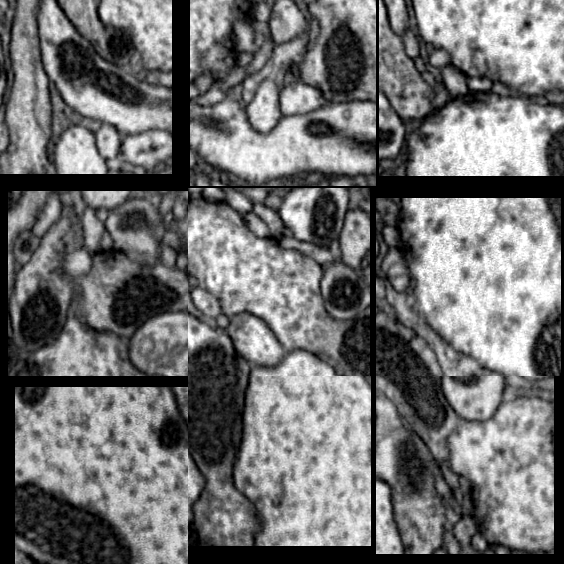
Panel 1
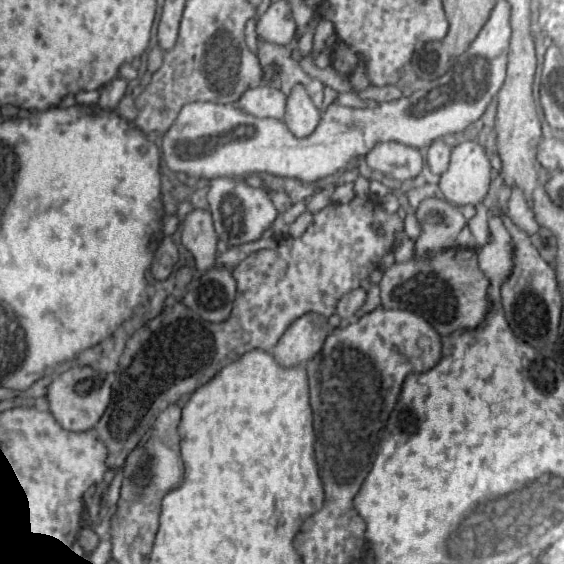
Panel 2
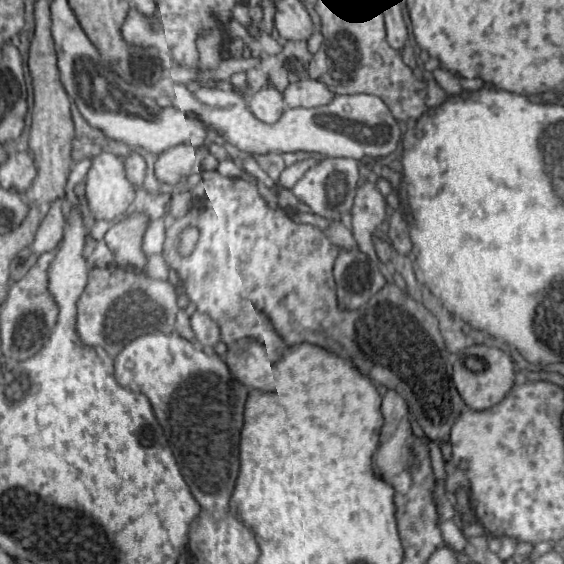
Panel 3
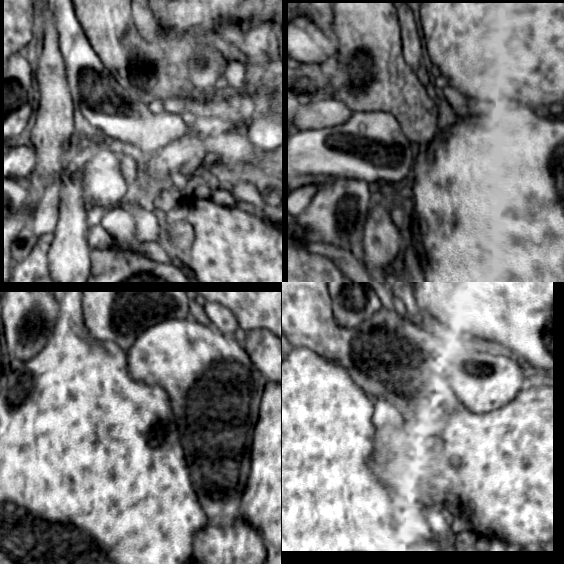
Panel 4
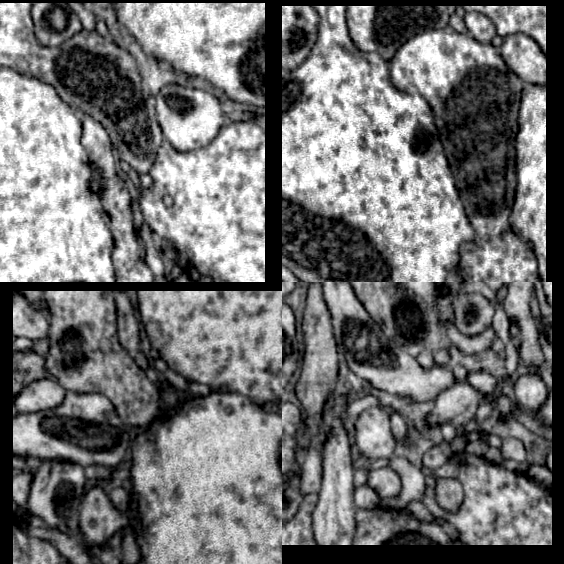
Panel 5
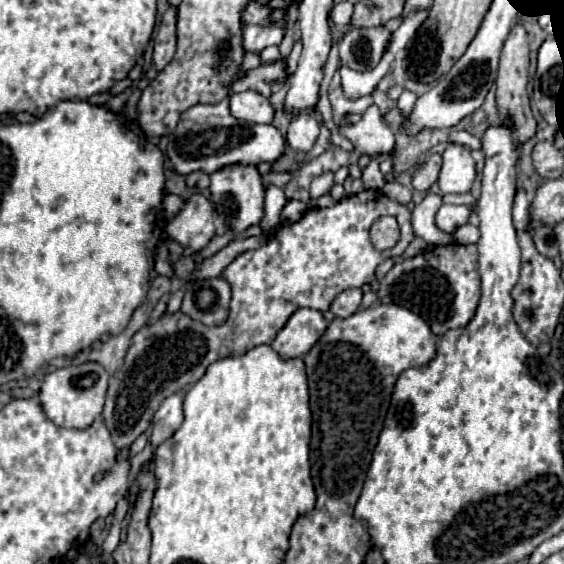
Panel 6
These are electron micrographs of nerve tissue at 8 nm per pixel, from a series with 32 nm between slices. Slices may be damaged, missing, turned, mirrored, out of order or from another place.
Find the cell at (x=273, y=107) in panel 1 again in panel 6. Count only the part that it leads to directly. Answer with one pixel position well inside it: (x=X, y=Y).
(x=302, y=133)

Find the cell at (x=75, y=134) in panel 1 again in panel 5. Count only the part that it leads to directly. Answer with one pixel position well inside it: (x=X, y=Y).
(x=374, y=437)

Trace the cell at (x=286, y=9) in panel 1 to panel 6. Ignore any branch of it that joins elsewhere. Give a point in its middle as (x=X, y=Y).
(x=254, y=39)

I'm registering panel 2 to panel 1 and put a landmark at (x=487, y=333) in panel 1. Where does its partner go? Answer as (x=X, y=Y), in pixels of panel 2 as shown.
(x=73, y=324)

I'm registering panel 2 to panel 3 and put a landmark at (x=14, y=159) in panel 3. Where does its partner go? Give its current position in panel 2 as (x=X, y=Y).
(x=555, y=144)

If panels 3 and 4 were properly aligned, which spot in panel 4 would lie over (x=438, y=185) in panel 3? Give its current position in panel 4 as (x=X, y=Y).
(x=451, y=222)

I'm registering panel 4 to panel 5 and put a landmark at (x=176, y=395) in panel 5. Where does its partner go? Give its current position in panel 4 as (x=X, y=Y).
(x=453, y=113)

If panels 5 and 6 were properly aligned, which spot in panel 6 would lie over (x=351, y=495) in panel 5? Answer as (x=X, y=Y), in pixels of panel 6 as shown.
(x=482, y=232)

